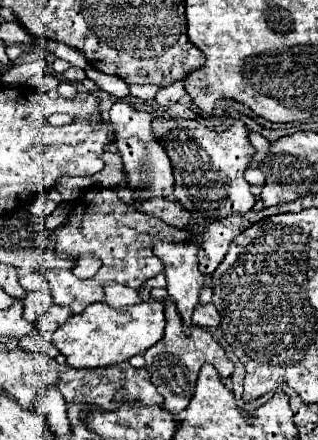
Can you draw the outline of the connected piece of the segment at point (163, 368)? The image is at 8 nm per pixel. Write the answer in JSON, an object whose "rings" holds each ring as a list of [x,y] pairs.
{"rings":[[[164,300],[164,308],[166,308],[166,332],[164,332],[162,340],[158,340],[158,344],[154,344],[154,348],[146,350],[144,358],[146,358],[146,370],[150,372],[152,384],[156,386],[158,394],[162,394],[162,398],[164,398],[164,408],[172,414],[178,414],[188,406],[188,402],[194,394],[198,370],[204,362],[212,364],[222,378],[230,376],[234,366],[228,360],[224,348],[208,332],[208,328],[190,326],[190,332],[186,332],[186,326],[182,324],[178,310],[174,308],[174,302]]]}

